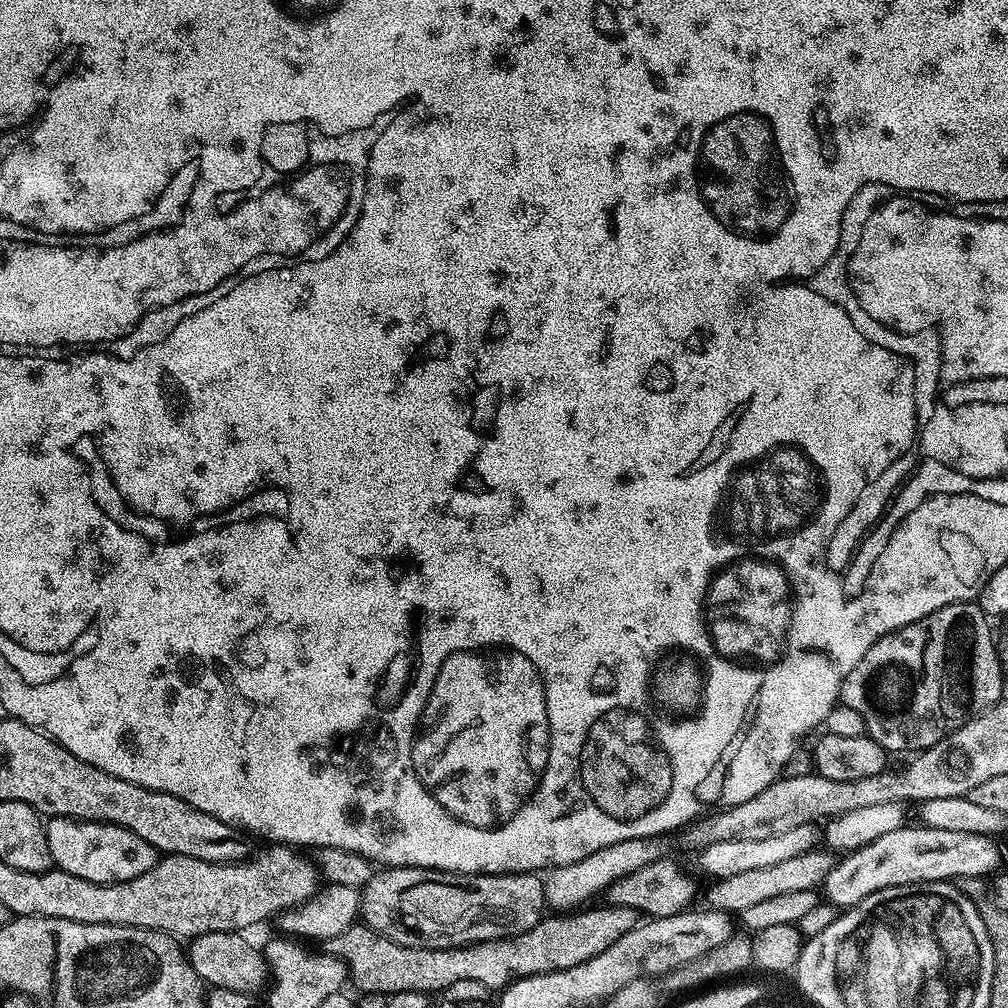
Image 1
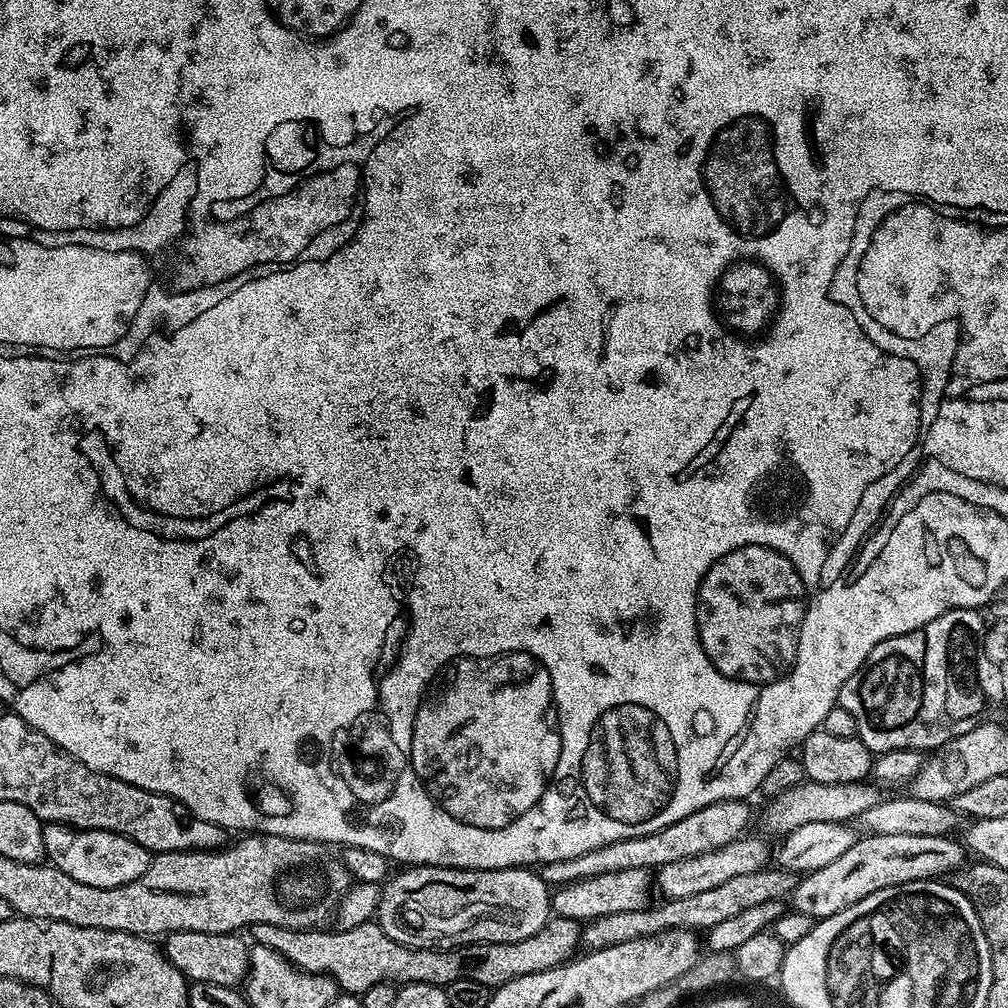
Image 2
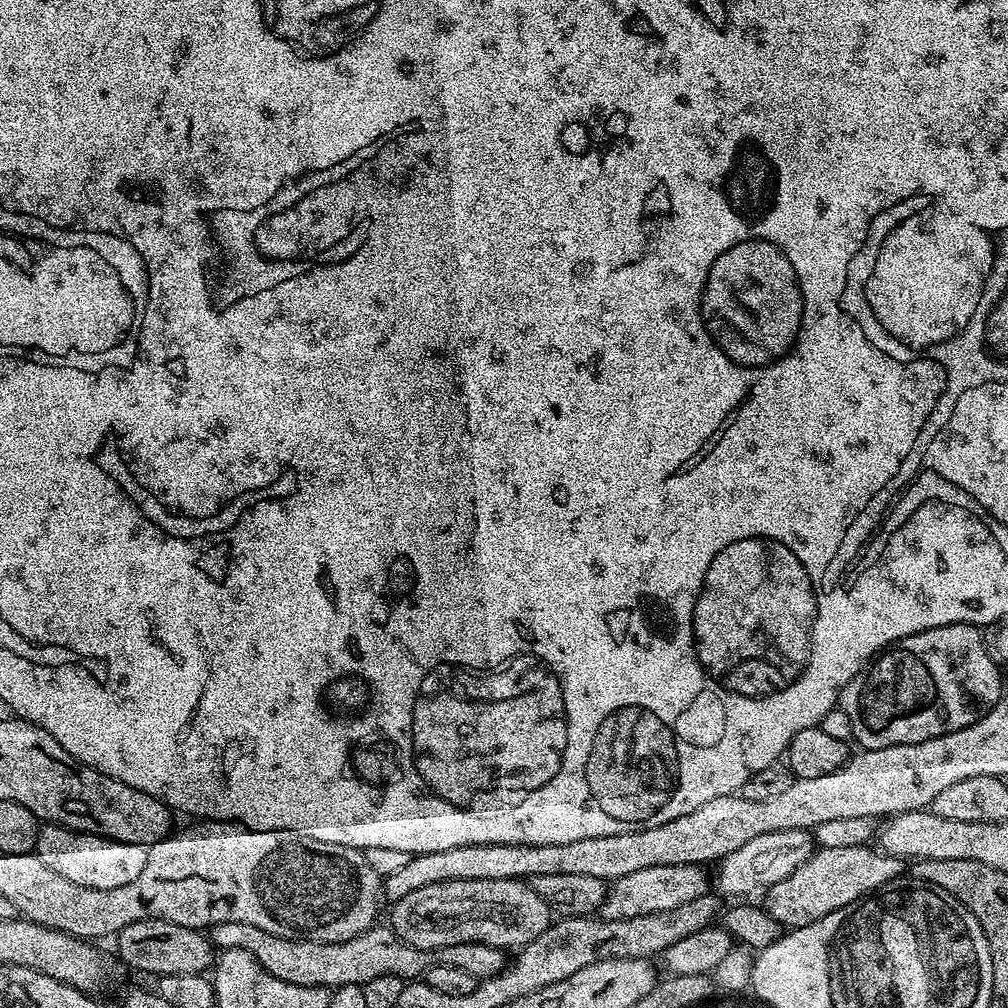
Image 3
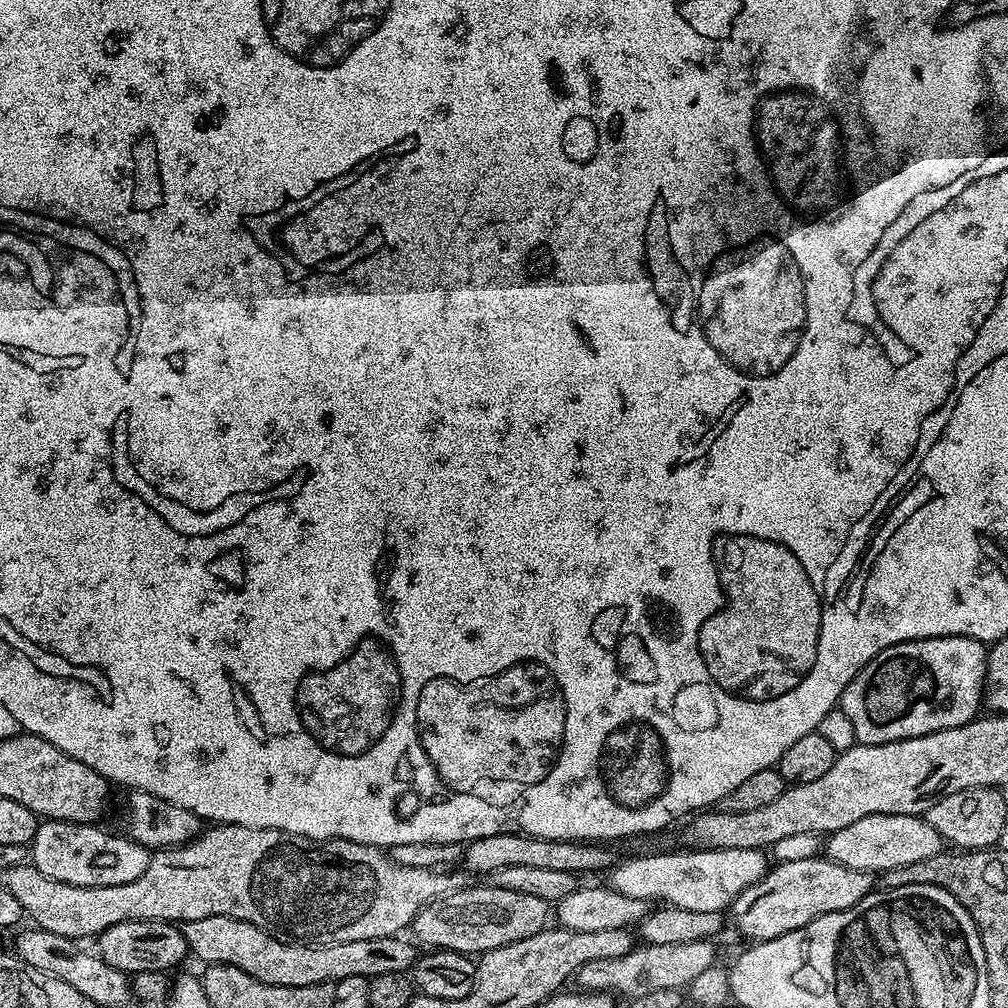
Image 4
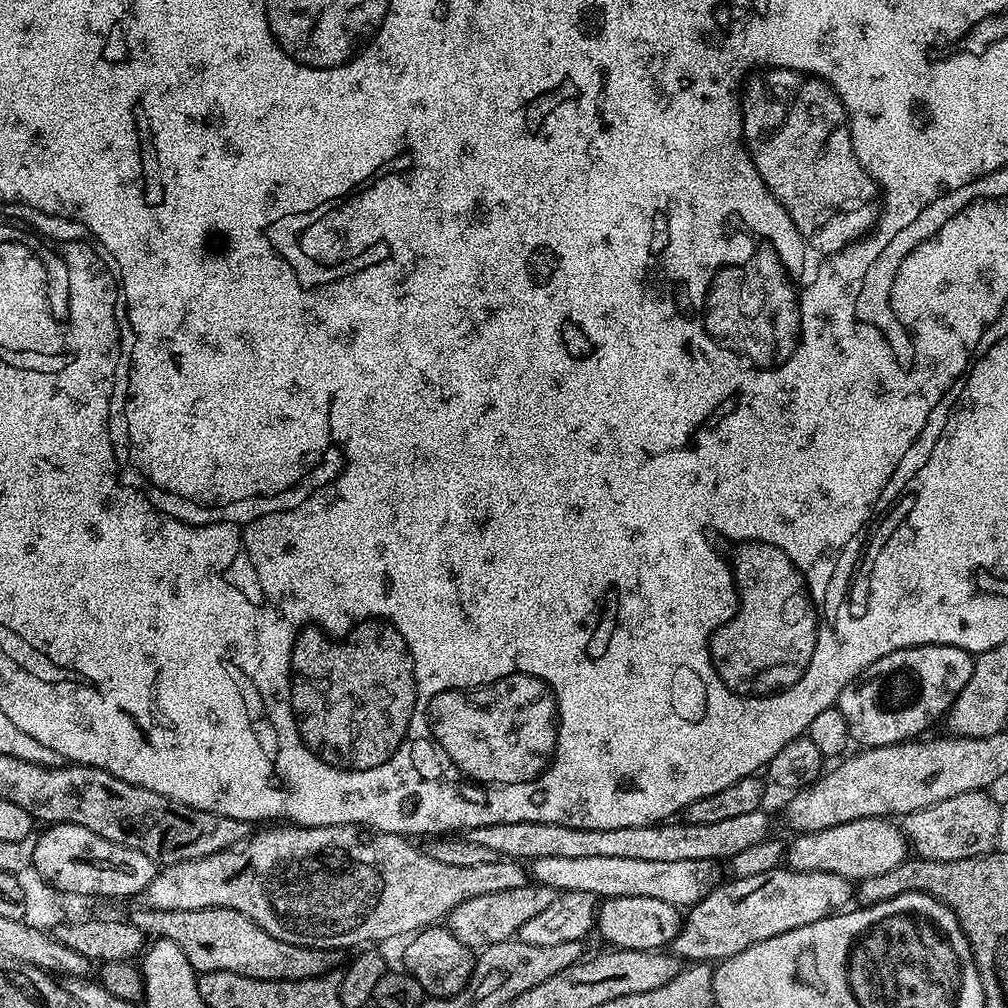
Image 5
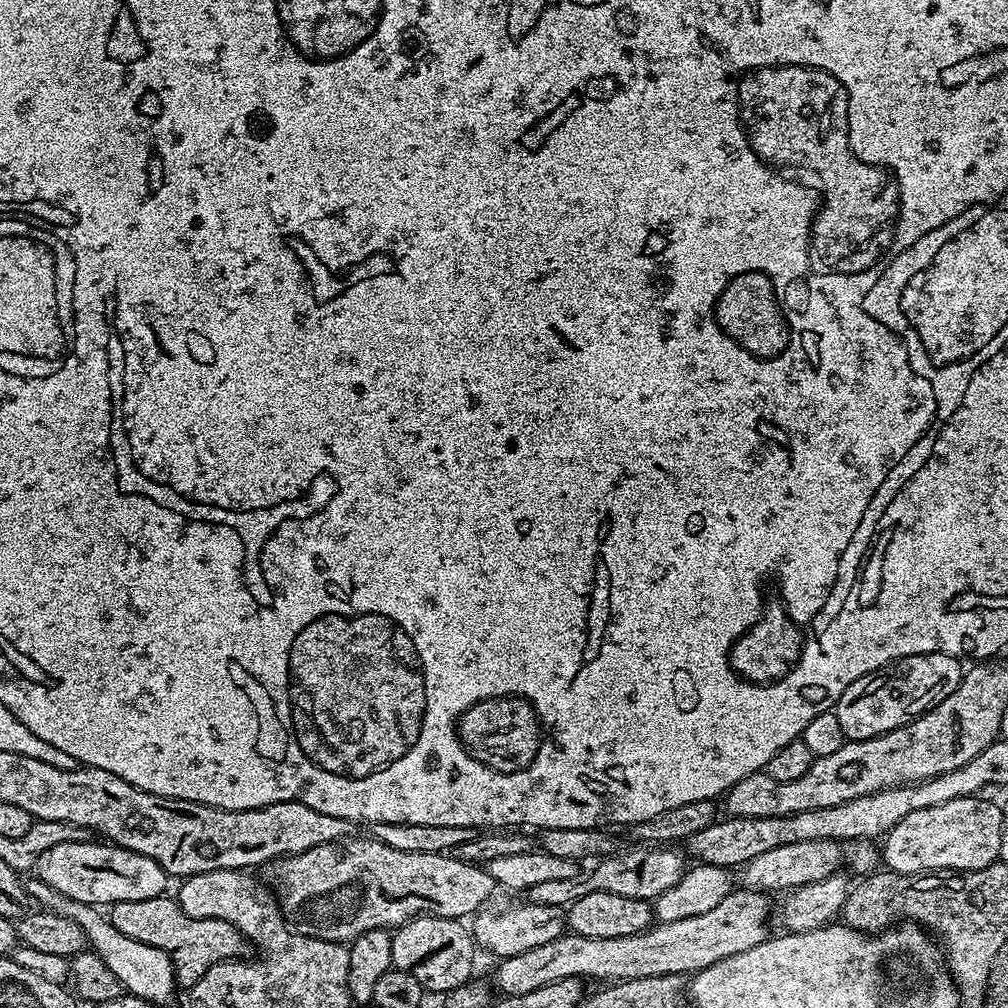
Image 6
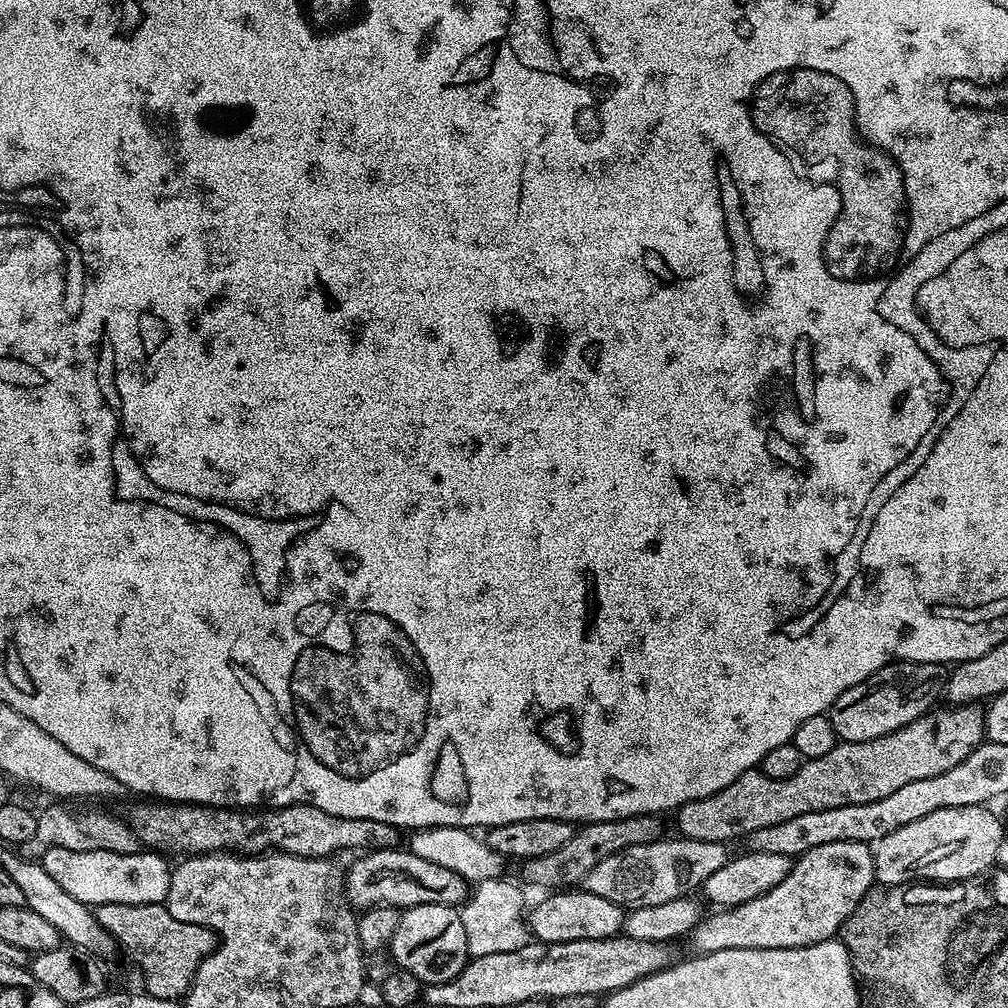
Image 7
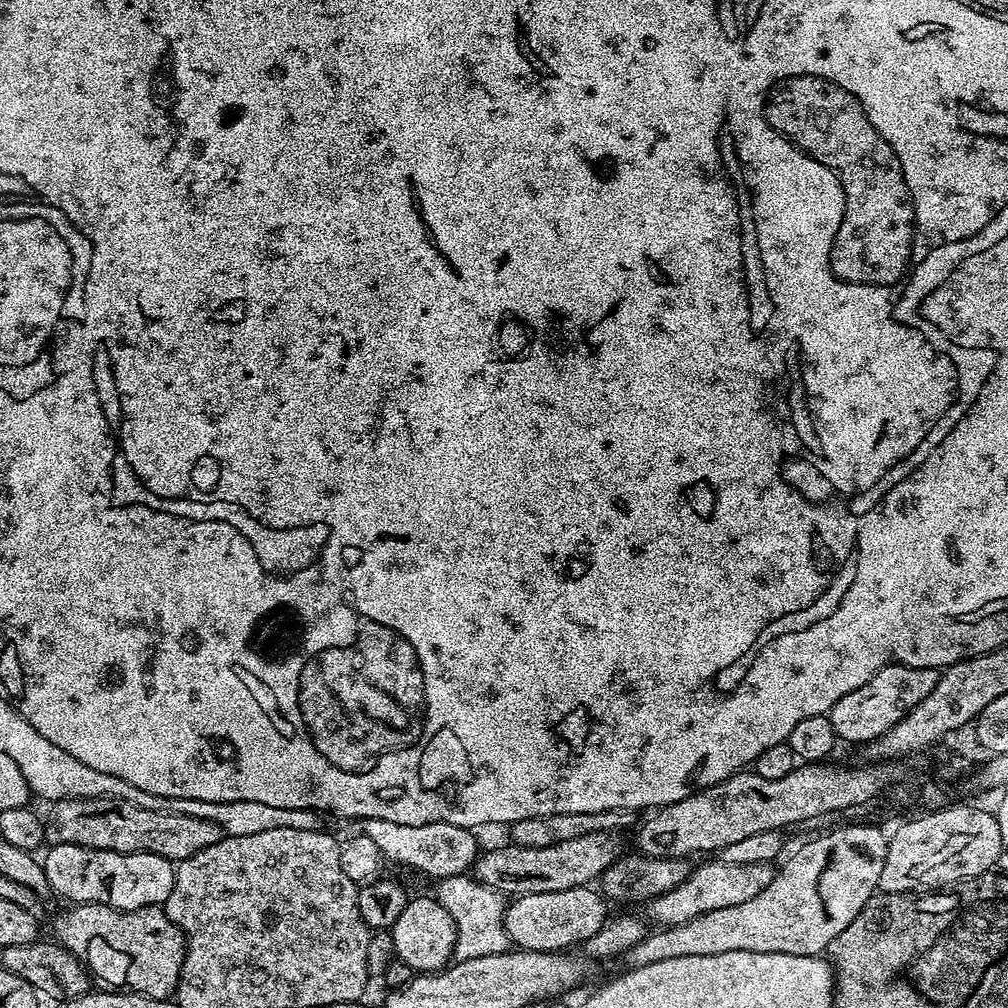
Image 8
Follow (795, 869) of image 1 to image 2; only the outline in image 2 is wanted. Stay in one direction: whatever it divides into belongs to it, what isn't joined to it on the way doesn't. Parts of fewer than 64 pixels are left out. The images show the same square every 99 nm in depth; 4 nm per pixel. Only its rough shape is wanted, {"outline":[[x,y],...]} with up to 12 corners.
{"outline":[[776,866],[690,898],[606,914],[582,928],[595,950],[675,928],[707,930],[796,882]]}

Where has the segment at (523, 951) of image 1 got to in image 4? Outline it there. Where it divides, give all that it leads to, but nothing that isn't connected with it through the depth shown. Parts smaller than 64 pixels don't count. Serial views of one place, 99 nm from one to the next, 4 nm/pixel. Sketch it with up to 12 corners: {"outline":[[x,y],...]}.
{"outline":[[229,916],[185,920],[189,953],[270,986],[407,973],[400,934],[297,944]]}

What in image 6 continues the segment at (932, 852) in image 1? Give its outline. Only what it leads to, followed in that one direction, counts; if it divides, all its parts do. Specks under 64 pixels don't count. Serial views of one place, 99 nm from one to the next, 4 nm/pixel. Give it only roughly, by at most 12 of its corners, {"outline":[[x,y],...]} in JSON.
{"outline":[[769,893],[626,938],[503,957],[505,997],[574,978],[687,977],[769,939]]}

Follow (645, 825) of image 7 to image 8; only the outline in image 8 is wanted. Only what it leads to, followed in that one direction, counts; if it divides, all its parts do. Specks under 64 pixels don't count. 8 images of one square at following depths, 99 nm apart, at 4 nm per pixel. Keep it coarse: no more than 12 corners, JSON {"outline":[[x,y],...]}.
{"outline":[[620,832],[481,851],[470,872],[512,898],[599,881]]}

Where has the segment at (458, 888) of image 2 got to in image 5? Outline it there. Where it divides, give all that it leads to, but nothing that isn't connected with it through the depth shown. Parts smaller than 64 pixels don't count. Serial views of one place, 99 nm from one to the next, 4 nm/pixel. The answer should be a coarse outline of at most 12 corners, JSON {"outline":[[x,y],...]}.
{"outline":[[524,884],[454,906],[446,927],[467,948],[513,939],[557,895]]}

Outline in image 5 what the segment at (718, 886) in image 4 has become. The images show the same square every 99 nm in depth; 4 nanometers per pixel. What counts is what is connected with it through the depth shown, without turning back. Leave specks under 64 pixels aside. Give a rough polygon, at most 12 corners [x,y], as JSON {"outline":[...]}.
{"outline":[[538,858],[535,883],[687,910],[713,861]]}

